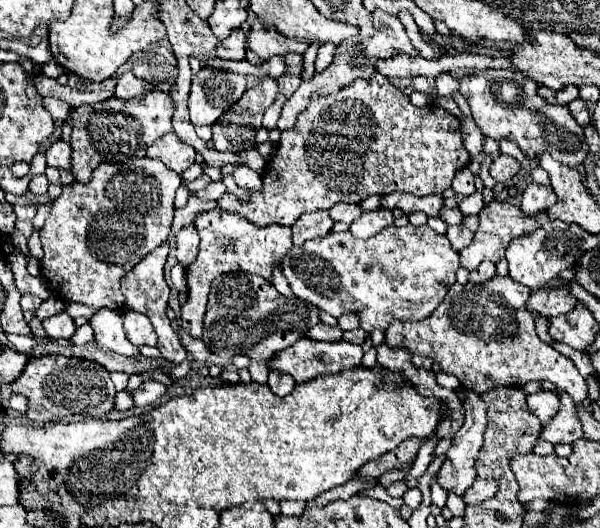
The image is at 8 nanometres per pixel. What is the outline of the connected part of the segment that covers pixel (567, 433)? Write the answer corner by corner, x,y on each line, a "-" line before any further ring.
557,390
559,396
559,412
551,418
551,422
547,422
543,426
541,432
541,440
551,442
551,444
561,444
561,442
575,442
579,438
583,438
583,426
577,418
577,406
575,402
571,402
571,396
563,390

